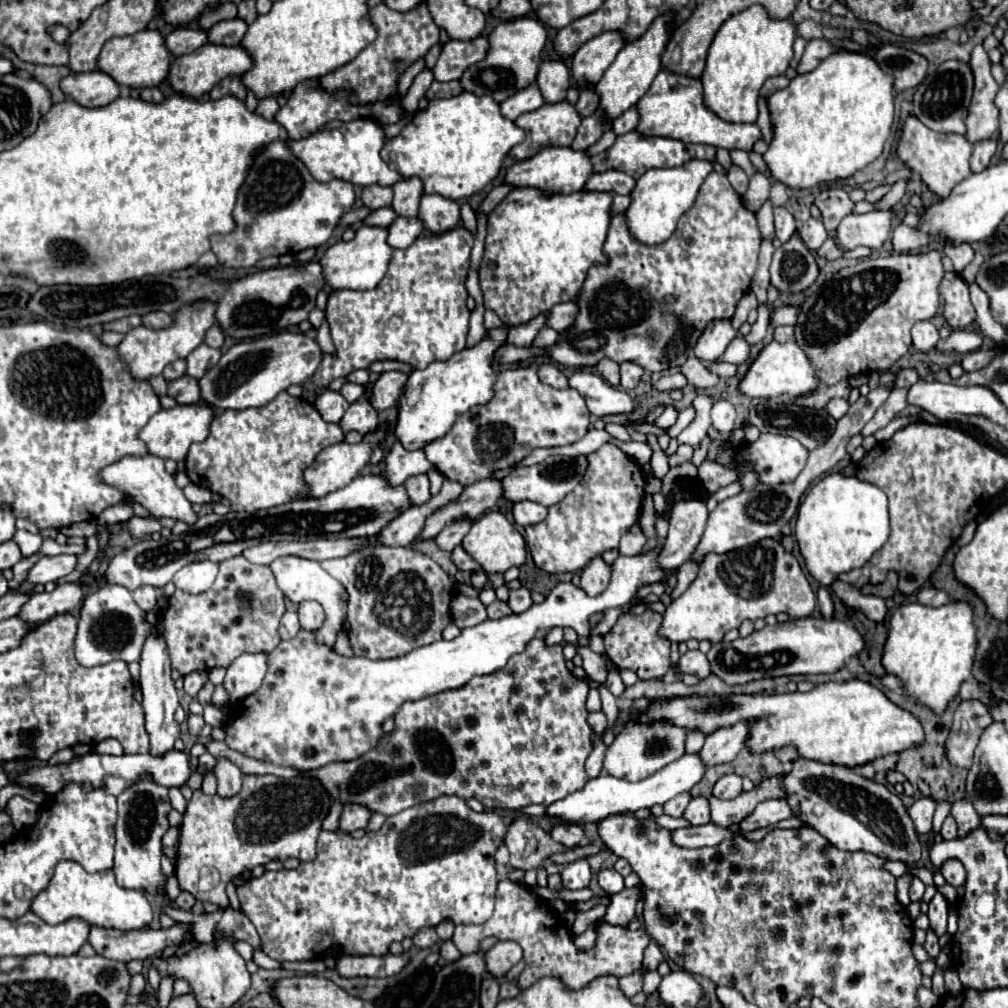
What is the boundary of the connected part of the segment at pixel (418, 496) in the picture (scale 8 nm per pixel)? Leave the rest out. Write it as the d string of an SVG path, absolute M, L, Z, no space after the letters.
M412 475L406 481L408 497L412 497L412 505L422 505L430 497L430 479L428 475Z

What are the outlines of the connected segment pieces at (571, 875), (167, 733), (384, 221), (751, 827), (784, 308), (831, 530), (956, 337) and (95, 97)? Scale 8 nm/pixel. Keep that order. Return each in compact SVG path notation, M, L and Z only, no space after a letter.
M578 859L574 863L568 863L562 871L562 883L566 889L588 887L590 879L592 879L592 871L588 865L588 859Z
M158 597L158 605L146 613L146 623L150 625L150 633L146 635L142 657L140 657L140 689L142 689L142 709L144 709L144 727L150 739L150 755L162 757L174 749L174 741L180 737L180 725L174 719L174 711L180 705L178 693L172 679L172 661L164 639L164 623L160 617L160 607L166 605L166 599Z
M382 207L382 209L376 209L376 211L372 211L366 219L364 219L364 223L366 225L380 225L380 227L388 227L388 225L392 225L394 221L396 221L396 211L392 209L392 207Z
M772 799L772 801L762 801L750 817L746 817L740 823L740 829L744 831L756 831L762 827L774 827L776 823L794 817L796 811L790 807L786 799Z
M780 305L780 307L776 307L772 311L770 323L774 327L778 327L778 325L796 325L798 315L800 315L800 307L798 305Z
M830 473L820 477L798 507L796 541L806 561L806 569L822 585L830 585L844 571L862 567L890 535L886 493L856 475Z
M954 331L950 341L938 341L936 345L940 351L976 351L982 347L982 337L978 333L968 333L968 331Z
M104 71L70 73L60 81L60 89L84 107L102 107L120 95L120 85Z

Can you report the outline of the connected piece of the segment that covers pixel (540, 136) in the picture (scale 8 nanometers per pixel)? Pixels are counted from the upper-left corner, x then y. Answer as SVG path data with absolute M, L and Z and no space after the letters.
M568 101L544 103L540 109L520 115L516 119L516 125L526 131L526 139L516 145L510 155L522 161L534 157L544 147L572 145L580 125L580 115Z

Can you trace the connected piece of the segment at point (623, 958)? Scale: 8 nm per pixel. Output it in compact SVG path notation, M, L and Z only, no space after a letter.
M500 881L498 883L498 893L496 893L496 909L494 915L480 925L466 925L466 927L456 927L454 931L454 945L462 955L476 953L478 945L484 937L494 935L496 939L510 939L516 941L524 949L524 971L518 977L518 987L526 989L534 981L538 981L544 975L554 975L564 985L570 989L582 989L588 985L592 979L600 975L616 975L616 977L626 977L632 975L640 969L642 959L644 959L644 949L650 943L650 937L644 929L630 931L620 925L610 925L610 923L598 923L596 927L596 945L592 949L578 949L574 945L574 935L570 929L560 921L548 907L542 903L536 893L524 885L524 883L514 883L514 881Z

